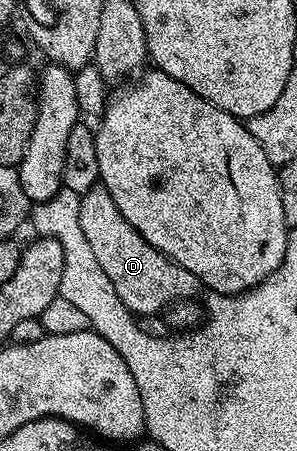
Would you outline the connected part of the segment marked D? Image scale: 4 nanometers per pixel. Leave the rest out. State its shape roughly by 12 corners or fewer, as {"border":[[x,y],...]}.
{"border":[[103,187],[80,198],[94,259],[134,315],[200,281],[150,247]]}

